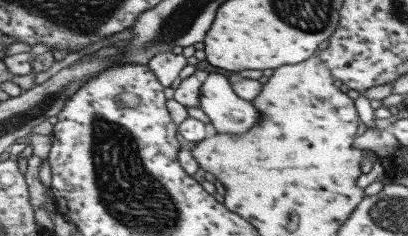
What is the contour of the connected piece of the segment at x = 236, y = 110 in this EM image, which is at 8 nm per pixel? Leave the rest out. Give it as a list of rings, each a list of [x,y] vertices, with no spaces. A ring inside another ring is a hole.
[[[209,73],[200,90],[200,108],[203,110],[209,122],[213,124],[218,133],[241,134],[249,131],[253,125],[261,121],[263,114],[257,112],[252,101],[243,100],[233,92],[231,81],[220,73]]]

